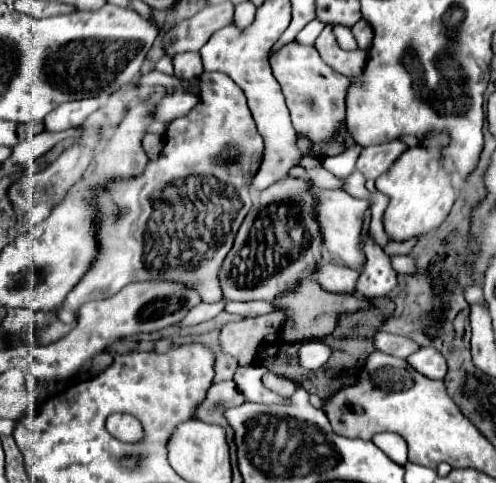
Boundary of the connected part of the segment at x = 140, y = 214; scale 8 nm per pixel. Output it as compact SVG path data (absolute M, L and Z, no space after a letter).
M202 73L198 87L200 87L198 105L188 115L178 117L168 125L166 147L160 153L160 157L156 161L150 161L140 177L130 181L116 181L108 185L104 193L100 193L98 203L102 215L98 221L100 227L104 227L104 233L100 233L102 249L92 269L72 289L64 305L58 309L58 317L62 323L72 323L74 309L82 307L86 301L106 299L132 281L178 279L186 285L196 287L204 303L222 301L218 271L228 251L232 249L238 227L242 225L246 213L252 207L248 189L252 177L256 175L256 169L260 167L264 141L256 129L256 123L252 121L252 113L248 109L242 89L226 73Z

